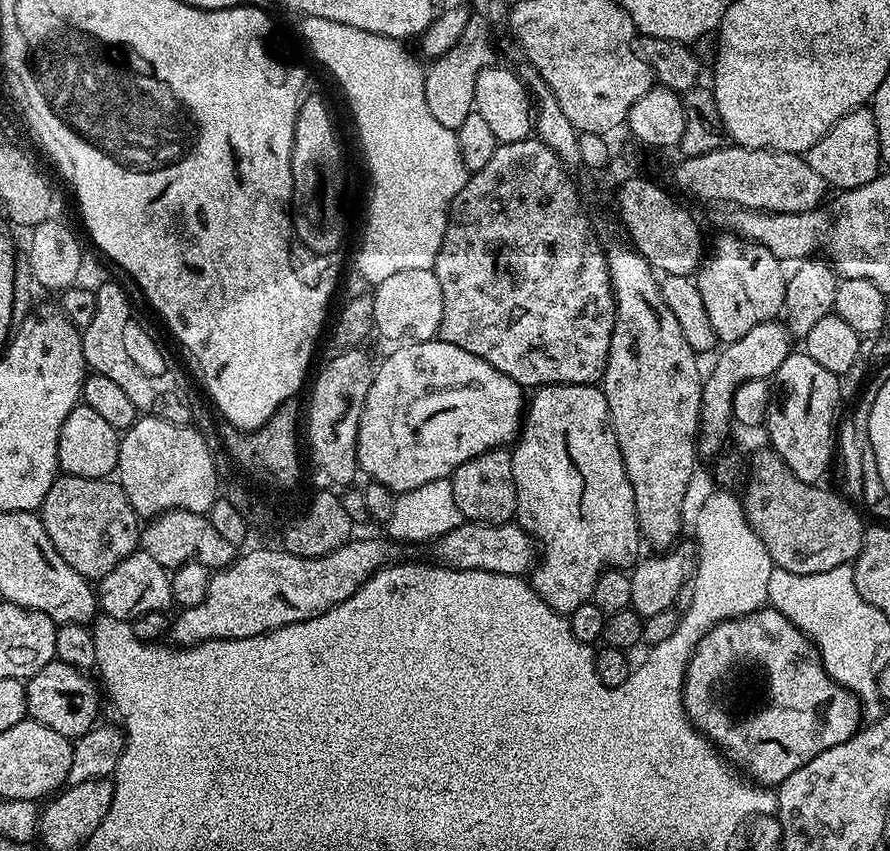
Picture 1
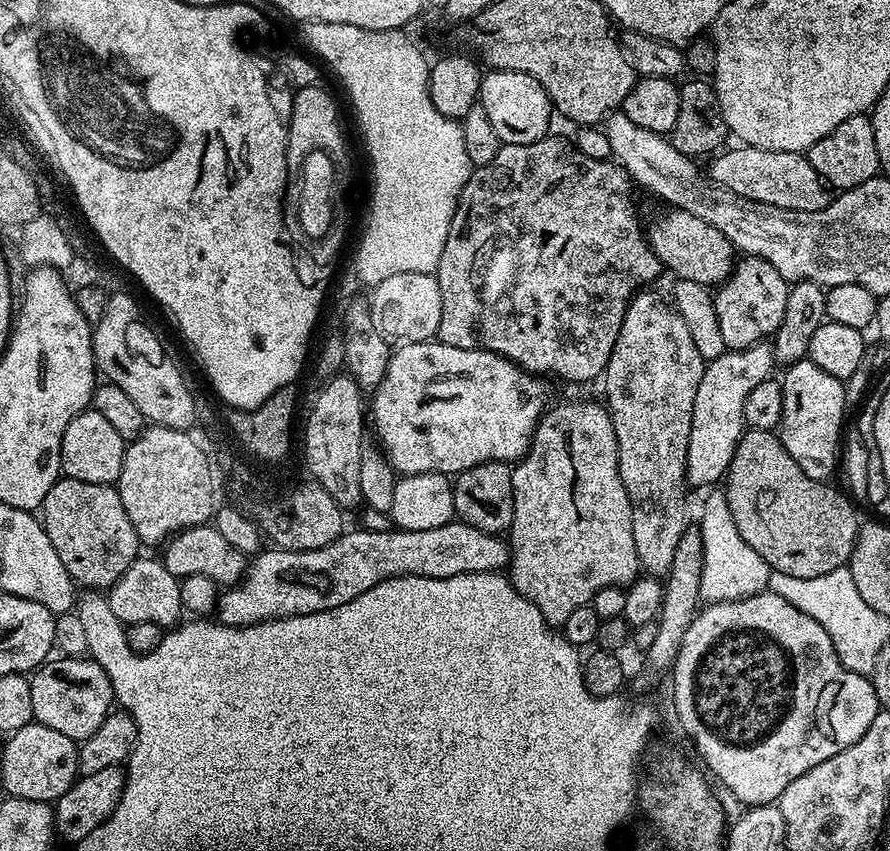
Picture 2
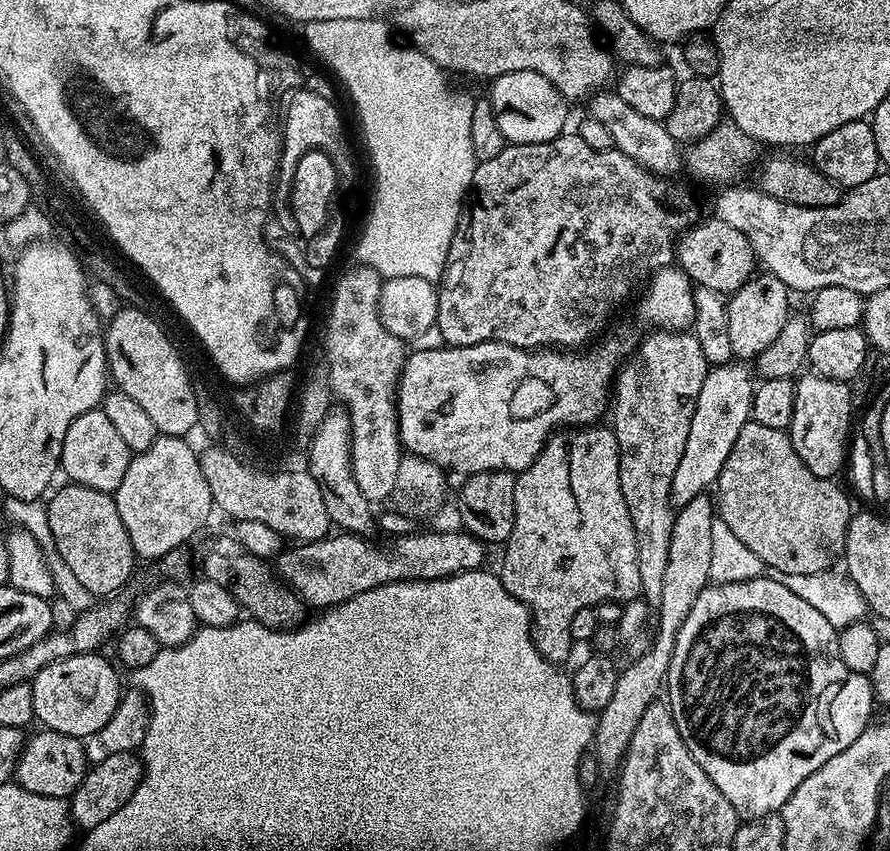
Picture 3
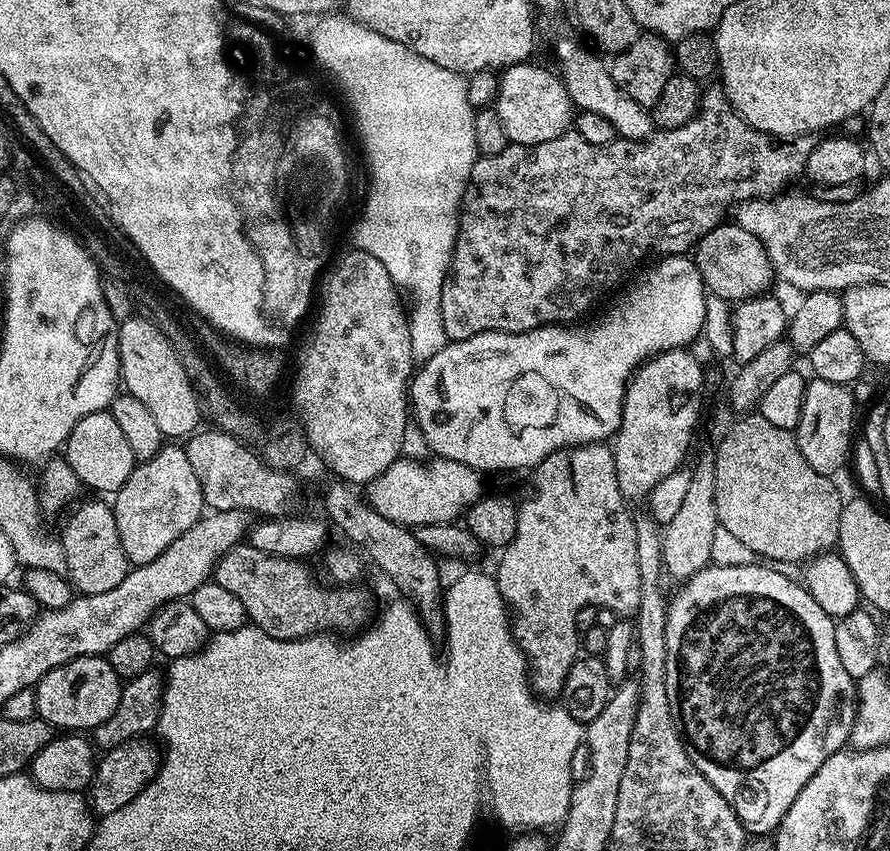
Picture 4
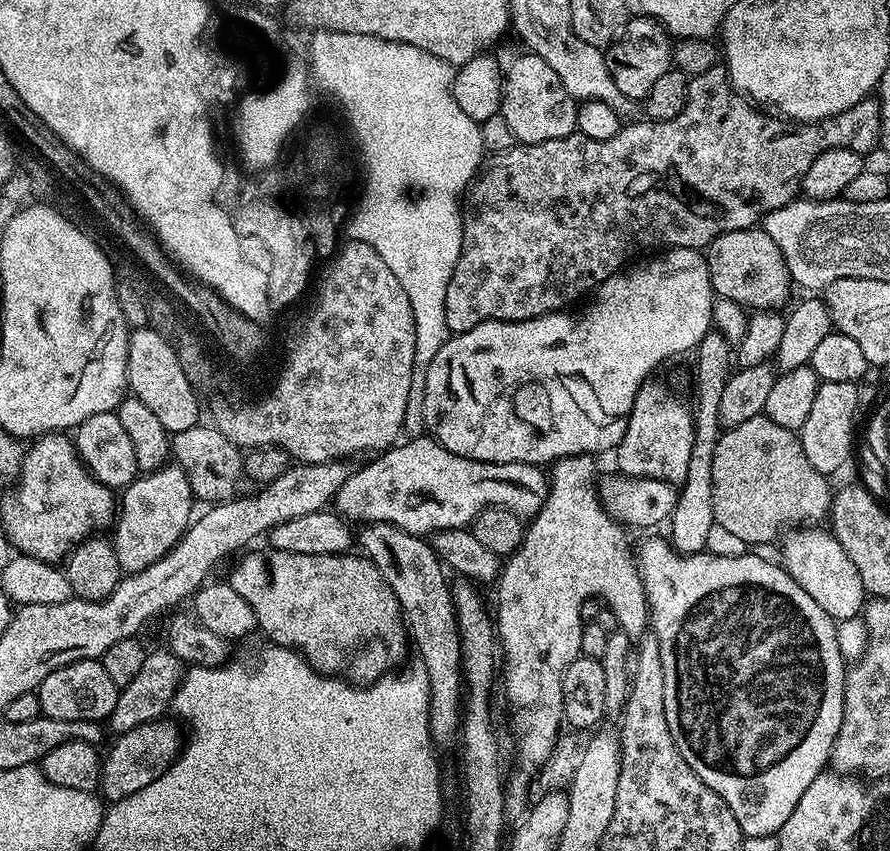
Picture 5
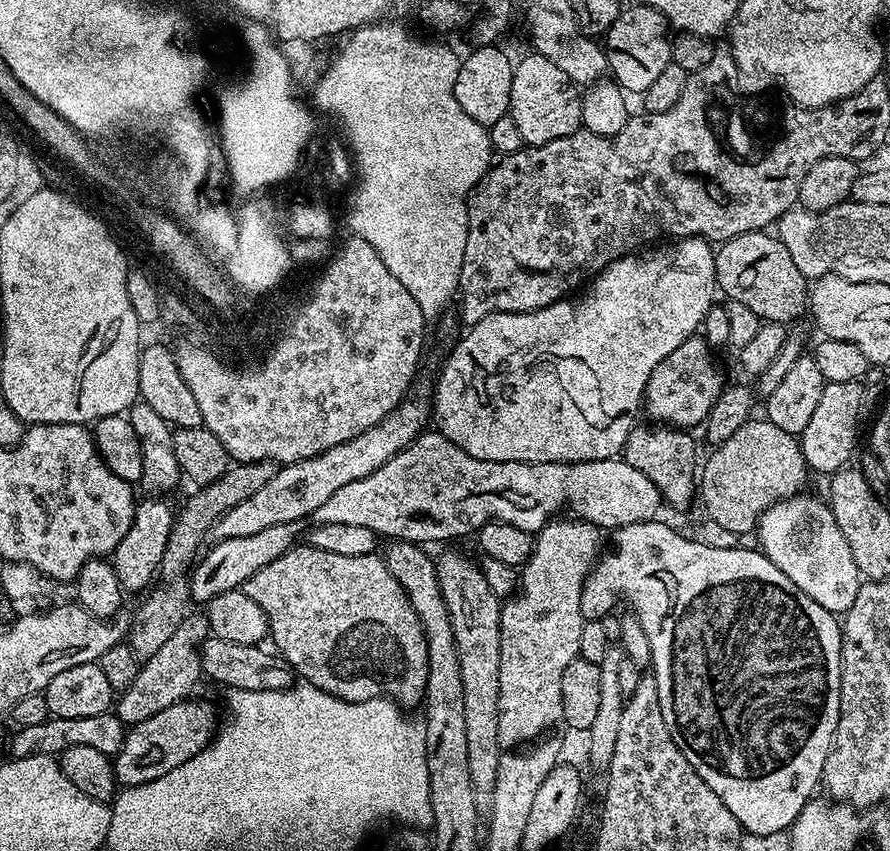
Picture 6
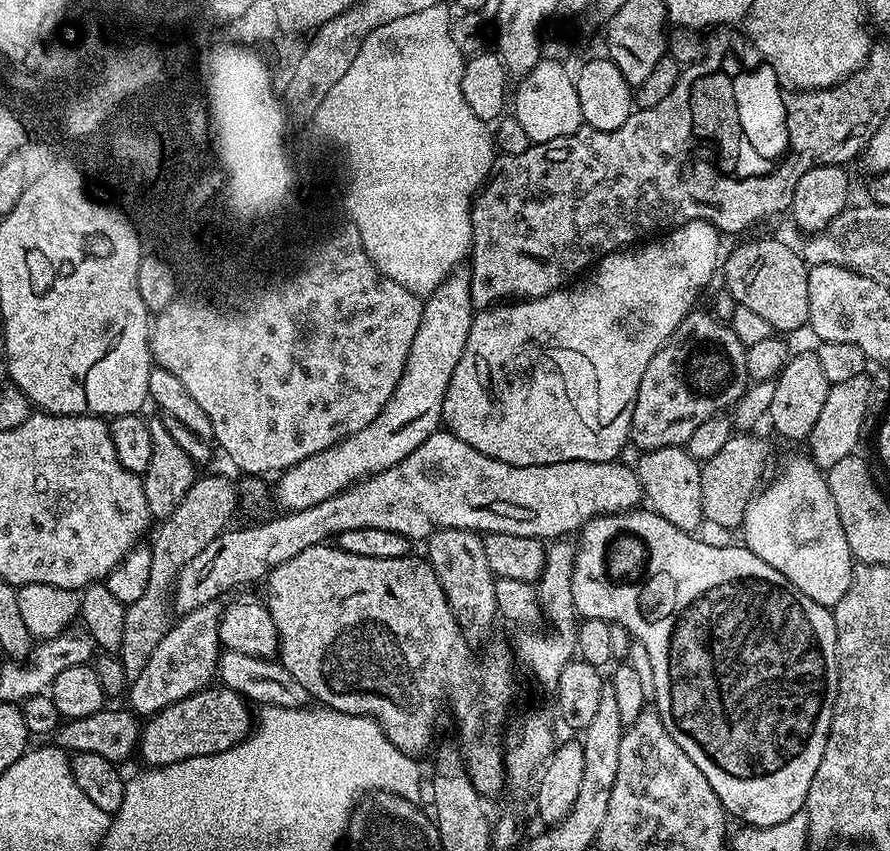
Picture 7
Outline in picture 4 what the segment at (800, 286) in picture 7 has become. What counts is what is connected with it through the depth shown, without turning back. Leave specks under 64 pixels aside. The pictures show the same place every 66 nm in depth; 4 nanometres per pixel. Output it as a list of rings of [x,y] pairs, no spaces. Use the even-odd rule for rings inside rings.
[[[725,222],[703,236],[694,249],[694,259],[704,279],[705,289],[711,295],[729,302],[748,300],[769,291],[774,281],[772,263],[758,238],[741,224]]]

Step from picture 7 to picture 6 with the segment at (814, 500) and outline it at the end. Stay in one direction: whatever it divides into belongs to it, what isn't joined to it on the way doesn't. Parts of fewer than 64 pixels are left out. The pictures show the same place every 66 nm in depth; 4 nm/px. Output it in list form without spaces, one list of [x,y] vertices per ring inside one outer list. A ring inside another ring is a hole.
[[[801,494],[779,500],[760,515],[759,532],[759,551],[770,558],[802,594],[814,598],[827,612],[843,614],[848,611],[858,594],[862,577],[827,499]]]

